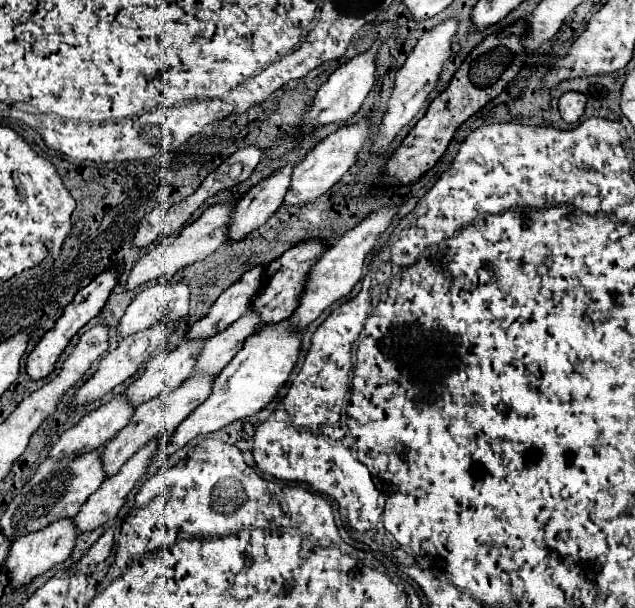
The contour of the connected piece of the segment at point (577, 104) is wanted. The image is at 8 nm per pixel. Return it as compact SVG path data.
M566 92L566 94L562 94L558 108L560 108L560 116L566 122L576 122L584 114L586 96L580 92Z

